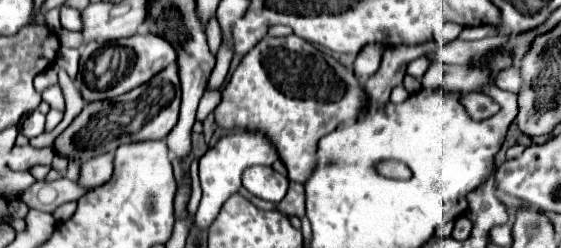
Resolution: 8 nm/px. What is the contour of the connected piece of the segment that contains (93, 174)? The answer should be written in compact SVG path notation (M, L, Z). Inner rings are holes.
M108 152L108 154L94 156L92 160L88 160L88 162L82 164L78 184L80 186L86 186L86 188L102 186L104 182L110 180L112 170L114 170L114 154Z

